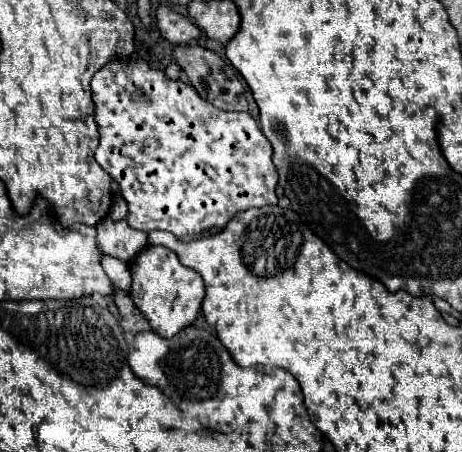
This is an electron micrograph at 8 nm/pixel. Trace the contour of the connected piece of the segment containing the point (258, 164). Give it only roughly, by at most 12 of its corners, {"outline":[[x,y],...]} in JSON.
{"outline":[[144,58],[92,78],[128,224],[178,238],[278,204],[248,112]]}

